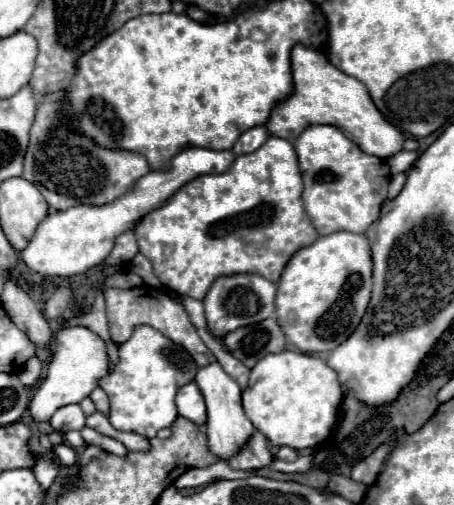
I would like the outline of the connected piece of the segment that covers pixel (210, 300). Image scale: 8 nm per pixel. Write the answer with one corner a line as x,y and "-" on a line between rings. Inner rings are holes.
232,275
232,277
220,277
208,295
204,297
204,307
206,307
206,321
208,329
216,337
224,337
226,333
244,327
248,323
260,323
268,317
276,315
276,283
264,279
262,275

